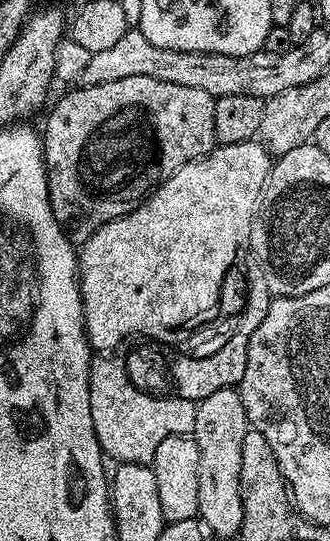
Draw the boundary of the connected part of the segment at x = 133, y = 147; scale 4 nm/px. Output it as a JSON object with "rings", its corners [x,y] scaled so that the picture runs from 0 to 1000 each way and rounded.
{"rings":[[[364,144],[364,152],[315,152],[312,155],[264,155],[236,159],[227,170],[212,170],[203,177],[188,177],[164,192],[164,201],[152,207],[152,216],[139,222],[139,244],[127,251],[127,283],[139,292],[142,325],[152,336],[152,379],[158,396],[170,396],[170,410],[212,438],[227,453],[245,455],[261,442],[303,418],[388,396],[427,377],[470,348],[494,340],[509,327],[533,322],[545,307],[558,307],[585,296],[606,296],[633,285],[655,272],[648,240],[655,218],[648,216],[652,177],[630,174],[630,166],[606,166],[594,159],[533,159],[533,152],[485,152],[473,144]]]}

